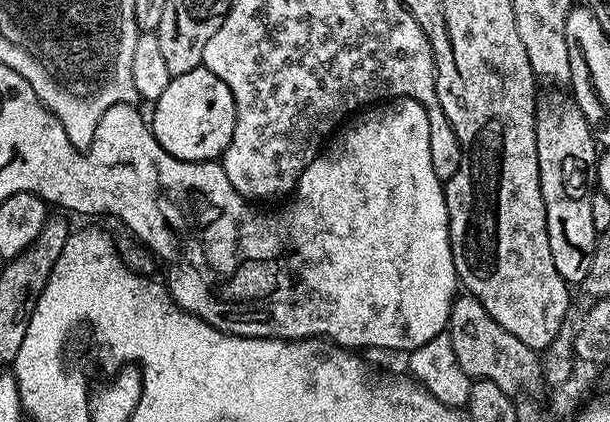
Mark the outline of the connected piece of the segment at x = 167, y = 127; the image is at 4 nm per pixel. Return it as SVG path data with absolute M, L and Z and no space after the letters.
M200 65L169 81L169 89L154 100L155 116L149 119L155 139L173 157L190 163L215 161L231 143L235 128L235 102L229 85L221 77Z

